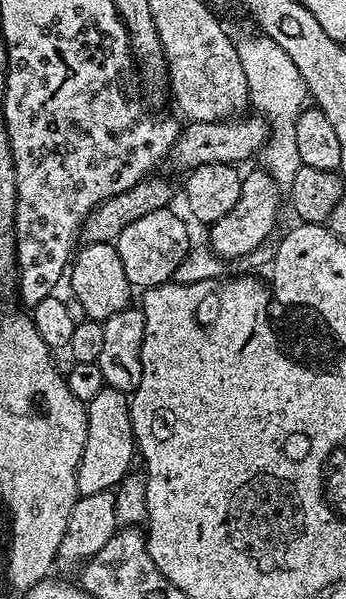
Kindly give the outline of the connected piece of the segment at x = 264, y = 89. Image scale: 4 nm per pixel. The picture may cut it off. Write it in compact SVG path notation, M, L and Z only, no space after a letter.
M259 33L253 39L239 40L236 43L238 57L242 61L242 69L246 72L249 104L262 116L268 124L268 140L262 148L264 155L263 170L275 181L281 192L291 192L294 185L294 173L302 165L298 157L298 141L294 141L294 129L301 111L309 102L310 96L306 81L302 81L302 73L298 73L298 65L286 57L282 45L270 41L270 37Z

